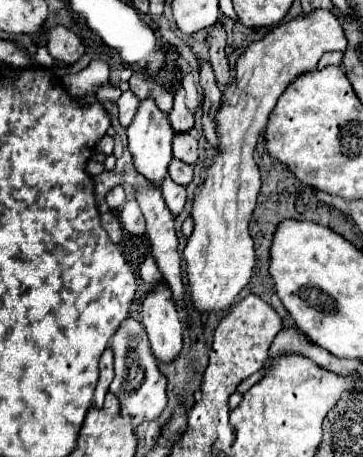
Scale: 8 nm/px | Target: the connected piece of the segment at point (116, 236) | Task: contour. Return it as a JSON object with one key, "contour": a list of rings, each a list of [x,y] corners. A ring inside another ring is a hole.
{"contour":[[[106,211],[106,213],[102,213],[100,219],[102,219],[102,227],[104,227],[104,231],[108,233],[110,241],[118,243],[118,241],[122,239],[122,225],[120,225],[118,217],[116,217],[112,211]]]}

